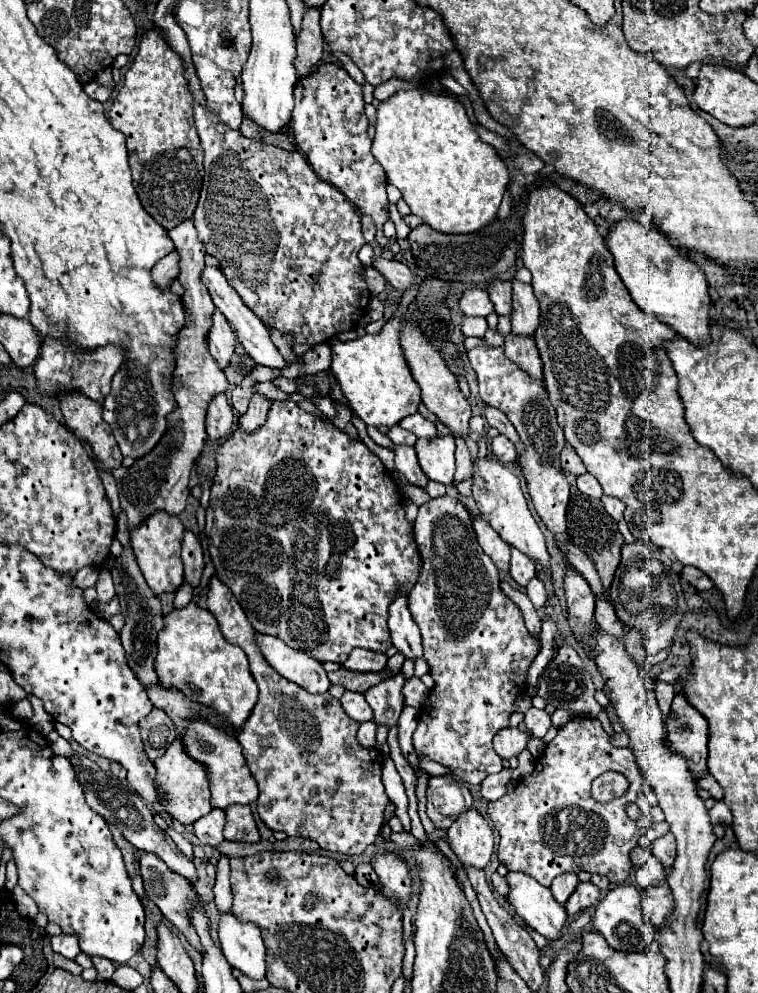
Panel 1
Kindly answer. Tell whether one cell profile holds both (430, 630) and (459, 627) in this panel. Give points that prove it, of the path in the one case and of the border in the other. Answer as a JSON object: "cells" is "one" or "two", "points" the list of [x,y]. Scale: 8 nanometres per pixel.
{"cells":"one","points":[[444,632]]}

